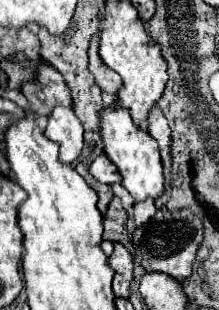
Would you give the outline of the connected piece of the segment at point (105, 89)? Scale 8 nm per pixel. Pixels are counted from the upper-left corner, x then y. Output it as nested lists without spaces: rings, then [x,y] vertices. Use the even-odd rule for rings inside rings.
[[[94,34],[92,40],[90,40],[90,50],[88,50],[88,56],[90,56],[90,66],[88,68],[90,68],[92,76],[96,78],[96,84],[100,86],[102,94],[108,94],[110,98],[114,98],[118,88],[122,86],[122,78],[100,60],[100,56],[98,56],[98,42],[100,42],[100,36]]]

